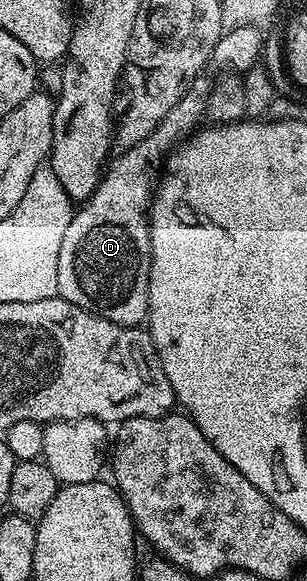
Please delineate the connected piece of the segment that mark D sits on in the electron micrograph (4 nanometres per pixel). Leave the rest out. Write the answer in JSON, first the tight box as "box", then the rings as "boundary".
{"box":[57,75,210,327],"boundary":[[[204,75],[197,77],[188,88],[188,93],[182,95],[180,102],[170,107],[170,115],[166,115],[166,119],[158,123],[155,131],[146,135],[142,143],[123,150],[119,154],[120,158],[116,162],[113,160],[103,170],[95,191],[73,212],[66,235],[62,238],[61,250],[58,251],[57,294],[102,319],[110,319],[110,323],[129,327],[140,327],[145,324],[148,315],[148,288],[152,262],[148,210],[152,204],[154,186],[157,184],[158,170],[162,162],[176,148],[178,139],[191,134],[203,122],[200,120],[205,120],[210,88],[209,78],[206,78]]]}

